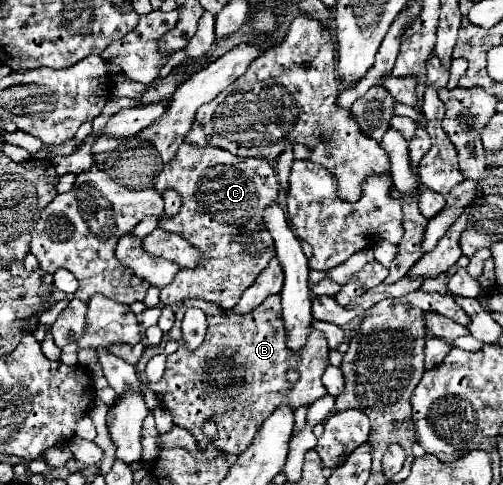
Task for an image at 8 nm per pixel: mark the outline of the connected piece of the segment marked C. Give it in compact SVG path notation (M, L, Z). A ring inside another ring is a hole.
M183 143L175 157L163 167L155 189L175 189L183 197L179 215L159 221L165 231L177 233L199 249L201 259L193 269L181 269L161 291L161 303L177 305L185 299L205 299L233 309L243 291L275 257L273 237L265 229L263 211L277 201L279 181L269 161L257 157L237 157L219 147L191 147Z

